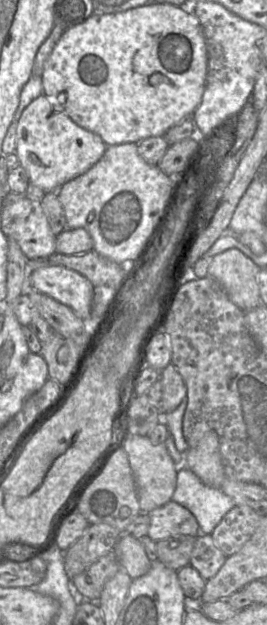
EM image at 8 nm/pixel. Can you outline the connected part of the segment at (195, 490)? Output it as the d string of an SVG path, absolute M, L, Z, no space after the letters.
M189 468L177 473L172 501L187 508L196 518L200 534L212 535L224 516L233 509L234 500L221 489L207 486Z

